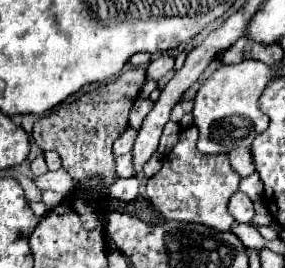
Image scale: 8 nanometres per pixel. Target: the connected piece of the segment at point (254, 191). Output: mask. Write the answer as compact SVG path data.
M253 173L253 175L245 177L245 179L241 179L239 189L241 189L243 193L247 193L247 195L249 195L253 201L261 201L261 197L263 197L261 179L259 179L259 175L257 175L257 173Z

